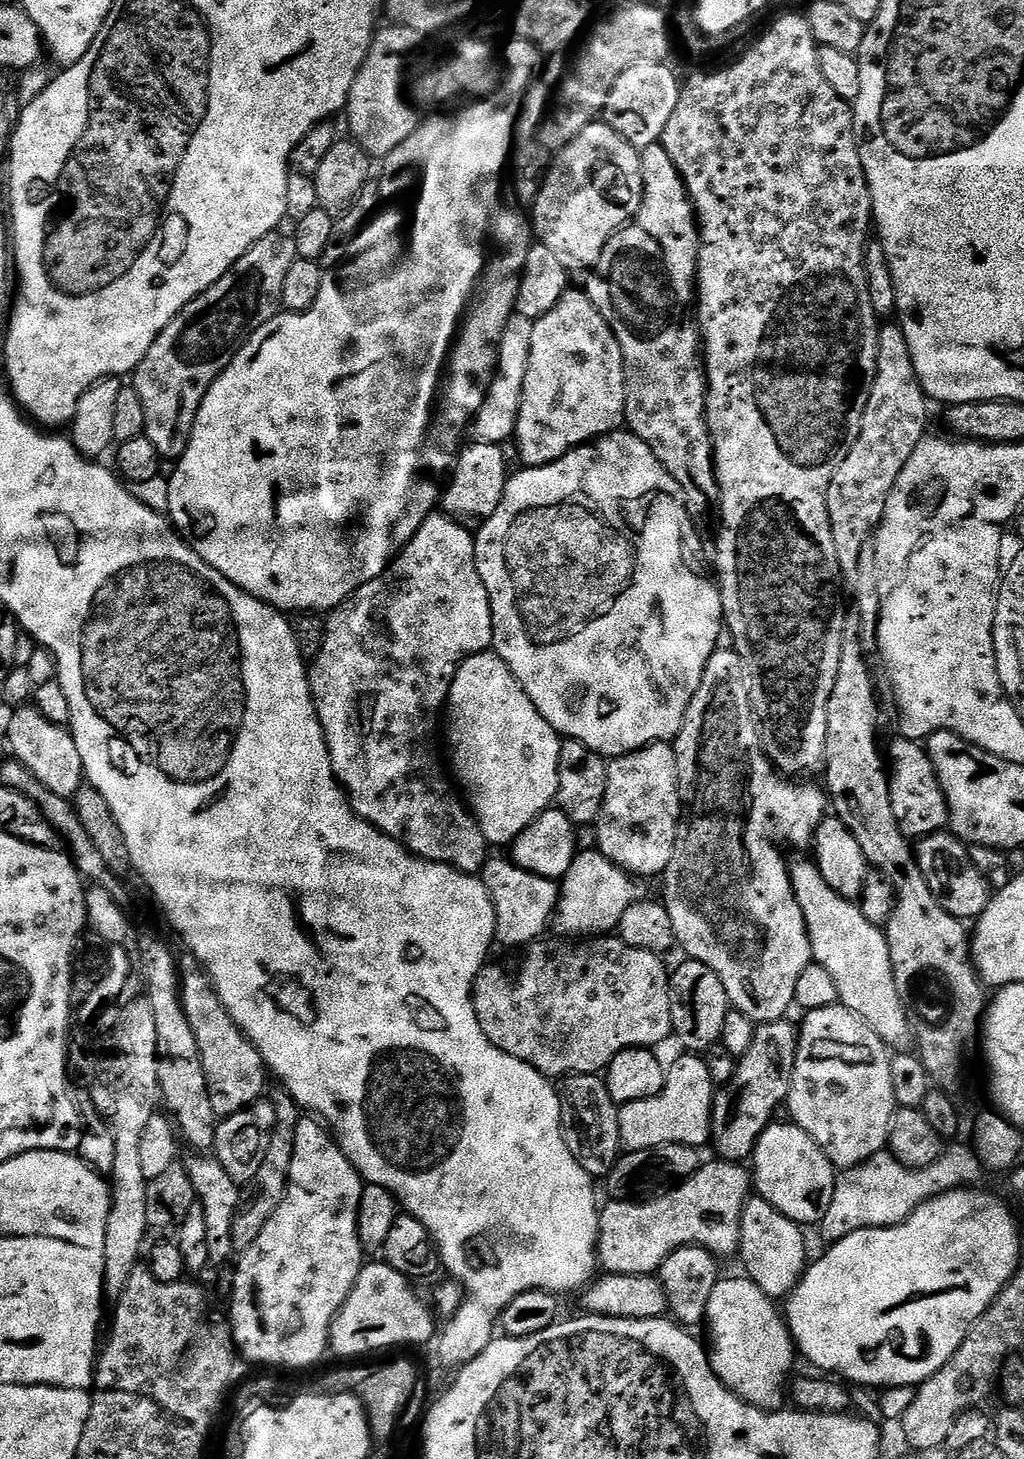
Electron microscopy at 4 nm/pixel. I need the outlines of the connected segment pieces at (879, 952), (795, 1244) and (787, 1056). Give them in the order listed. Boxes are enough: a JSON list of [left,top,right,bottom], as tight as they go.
[[788,859,912,1046],[738,1198,810,1302],[710,1018,800,1162]]

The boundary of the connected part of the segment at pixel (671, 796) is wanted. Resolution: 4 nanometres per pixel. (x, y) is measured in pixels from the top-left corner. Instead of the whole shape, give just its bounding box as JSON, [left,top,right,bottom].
[594,742,680,877]

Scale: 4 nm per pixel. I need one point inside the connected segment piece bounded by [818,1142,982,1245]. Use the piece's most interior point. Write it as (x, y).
(880, 1192)

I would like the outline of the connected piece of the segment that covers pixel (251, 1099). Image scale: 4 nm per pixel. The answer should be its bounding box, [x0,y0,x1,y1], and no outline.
[178,954,270,1117]

